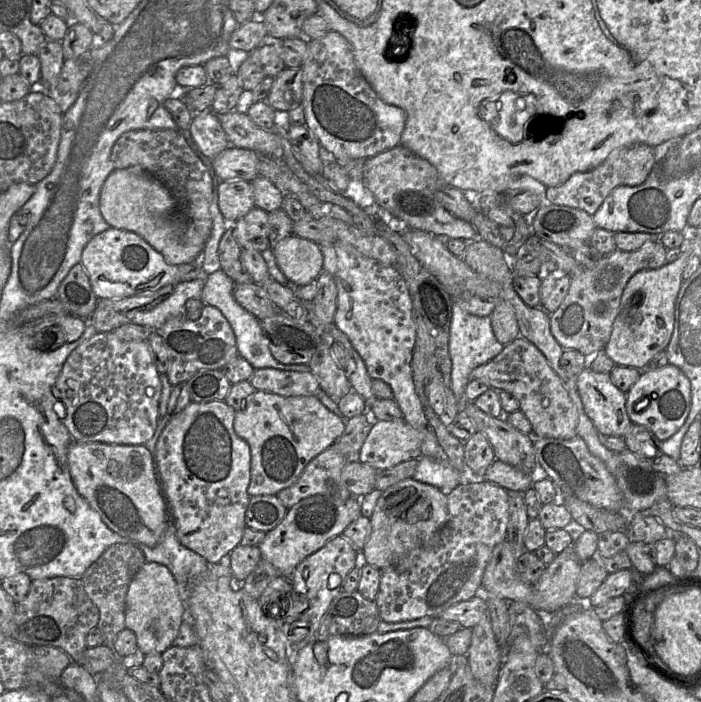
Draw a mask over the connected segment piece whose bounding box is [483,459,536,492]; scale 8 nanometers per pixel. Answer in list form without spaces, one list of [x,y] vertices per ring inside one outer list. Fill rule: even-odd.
[[[495,460],[483,475],[485,481],[492,482],[507,491],[525,492],[532,488],[536,475],[526,474],[500,460]]]

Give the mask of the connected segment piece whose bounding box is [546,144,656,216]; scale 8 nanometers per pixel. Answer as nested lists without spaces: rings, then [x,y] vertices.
[[[639,144],[620,148],[611,153],[595,169],[588,172],[574,173],[564,184],[556,187],[548,187],[546,190],[546,199],[553,205],[579,209],[593,216],[606,197],[616,187],[639,186],[645,182],[655,163],[654,147]]]

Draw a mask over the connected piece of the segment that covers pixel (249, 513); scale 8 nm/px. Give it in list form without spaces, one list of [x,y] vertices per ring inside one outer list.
[[[276,495],[250,497],[245,514],[246,527],[267,533],[283,520],[287,511]]]

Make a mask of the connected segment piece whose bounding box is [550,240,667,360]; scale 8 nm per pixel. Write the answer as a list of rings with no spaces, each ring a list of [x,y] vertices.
[[[660,240],[647,243],[636,251],[615,250],[604,255],[594,268],[584,268],[577,276],[571,276],[570,288],[561,305],[550,316],[551,333],[564,350],[577,350],[590,360],[598,351],[605,349],[610,339],[614,321],[620,311],[623,291],[629,280],[639,271],[663,267],[666,262],[667,249]]]

